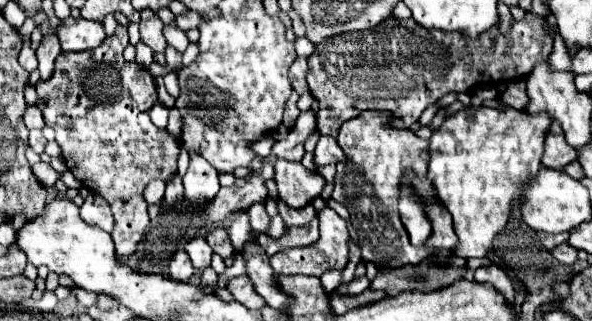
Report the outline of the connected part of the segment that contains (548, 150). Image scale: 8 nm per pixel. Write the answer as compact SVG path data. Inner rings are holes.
M551 125L551 129L547 131L547 137L545 137L545 153L543 153L543 159L541 159L541 165L543 167L549 167L549 169L563 169L567 163L575 161L569 159L565 161L565 157L571 157L569 153L575 153L575 149L571 149L565 141L563 141L563 135L561 135L561 129L559 125ZM559 133L559 135L555 135Z

